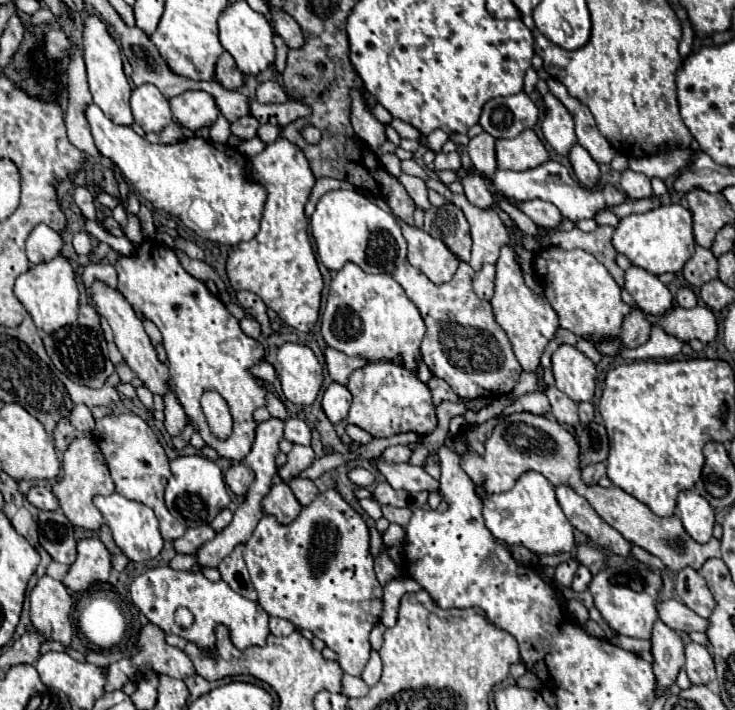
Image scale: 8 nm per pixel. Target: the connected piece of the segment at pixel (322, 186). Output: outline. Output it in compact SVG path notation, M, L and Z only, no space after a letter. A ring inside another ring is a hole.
M323 177L322 179L316 180L314 187L311 190L309 196L308 206L307 203L305 205L305 214L309 218L315 210L307 210L310 204L310 208L315 209L317 201L321 198L325 193L330 190L335 189L349 189L351 185L342 180L337 180L329 177Z

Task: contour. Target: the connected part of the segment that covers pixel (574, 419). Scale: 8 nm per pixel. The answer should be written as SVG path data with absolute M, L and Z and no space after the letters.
M548 387L546 395L550 399L552 415L556 417L556 421L560 425L572 425L572 427L576 427L578 425L578 413L576 413L578 405L568 395L564 395L560 389L556 389L556 387Z

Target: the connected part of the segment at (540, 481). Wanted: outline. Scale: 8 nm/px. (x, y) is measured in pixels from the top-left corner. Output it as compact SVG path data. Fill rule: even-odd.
M526 471L510 491L484 495L482 503L486 527L496 539L506 541L508 545L524 545L538 555L556 555L574 549L574 527L556 501L554 485L542 473Z

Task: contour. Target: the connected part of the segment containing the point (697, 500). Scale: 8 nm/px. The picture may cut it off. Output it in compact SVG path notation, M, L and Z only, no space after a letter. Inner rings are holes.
M682 491L678 495L678 511L684 523L684 529L694 541L706 543L712 539L714 509L702 495L694 491Z

